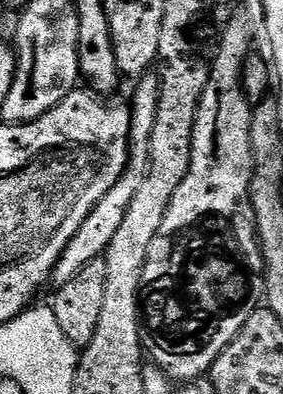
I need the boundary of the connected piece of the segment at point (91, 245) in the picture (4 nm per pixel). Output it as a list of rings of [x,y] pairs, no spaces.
[[[148,73],[138,80],[139,88],[135,91],[135,100],[129,103],[131,108],[131,137],[129,140],[129,150],[127,153],[127,167],[123,170],[123,175],[101,197],[101,201],[89,213],[65,249],[65,253],[57,261],[57,265],[51,271],[50,282],[56,288],[69,285],[85,265],[89,265],[94,259],[102,259],[106,255],[113,237],[117,237],[117,229],[121,229],[121,223],[125,221],[125,215],[129,213],[129,205],[133,205],[133,197],[137,197],[137,189],[145,185],[145,177],[151,171],[151,138],[157,125],[157,113],[159,112],[159,84],[160,76],[155,73]]]

